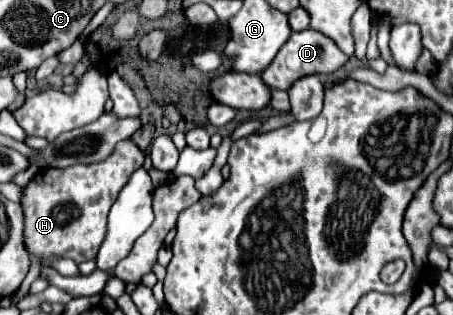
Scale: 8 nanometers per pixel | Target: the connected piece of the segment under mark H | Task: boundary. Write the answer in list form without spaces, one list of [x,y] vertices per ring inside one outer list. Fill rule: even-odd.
[[[118,142],[114,154],[104,162],[90,166],[70,166],[70,168],[44,168],[22,188],[22,208],[24,208],[24,246],[28,254],[38,256],[40,262],[50,262],[50,258],[72,258],[76,264],[96,258],[98,248],[106,234],[106,218],[112,202],[118,198],[120,190],[126,186],[130,174],[144,162],[144,152],[132,142]]]

